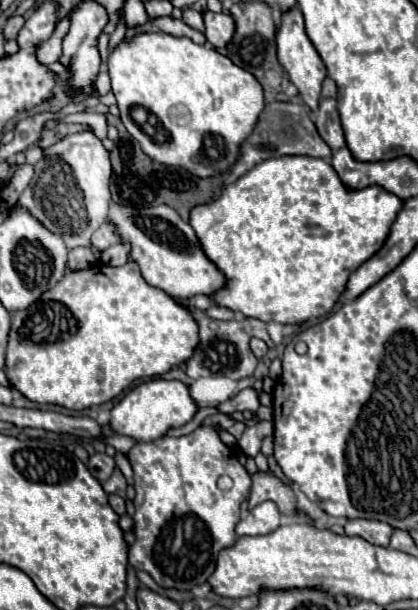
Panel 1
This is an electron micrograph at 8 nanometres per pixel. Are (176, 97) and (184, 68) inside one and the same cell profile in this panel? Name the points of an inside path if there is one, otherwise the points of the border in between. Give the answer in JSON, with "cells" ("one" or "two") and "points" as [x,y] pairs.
{"cells":"one","points":[[176,65]]}

